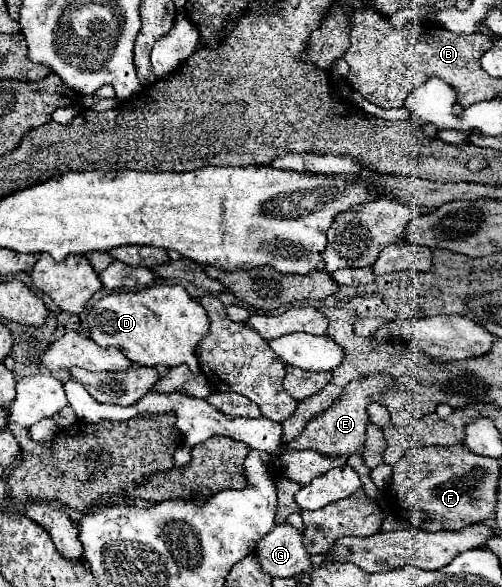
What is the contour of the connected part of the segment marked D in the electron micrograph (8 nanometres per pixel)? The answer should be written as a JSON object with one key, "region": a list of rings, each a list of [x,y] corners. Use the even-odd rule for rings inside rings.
{"region":[[[158,284],[136,292],[112,292],[102,296],[88,312],[88,328],[90,338],[98,346],[114,346],[140,366],[172,368],[184,362],[192,374],[200,374],[194,350],[206,336],[208,318],[206,310],[178,284]]]}

